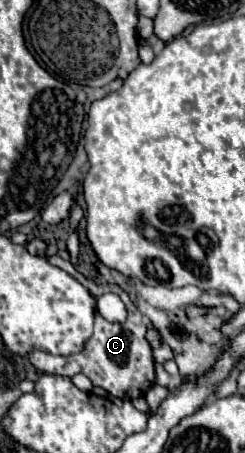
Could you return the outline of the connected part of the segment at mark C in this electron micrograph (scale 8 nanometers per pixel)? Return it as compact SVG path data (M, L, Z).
M52 255L48 257L48 261L64 271L68 271L70 275L74 275L84 287L90 289L90 293L96 293L96 295L102 295L102 293L116 293L126 309L128 309L128 317L124 323L108 323L104 317L96 315L96 325L94 325L94 335L86 341L84 349L76 355L48 355L46 351L30 351L28 353L28 359L30 363L40 369L42 373L58 373L58 375L76 375L76 373L84 373L96 387L102 387L106 389L110 395L114 397L120 397L120 399L136 399L136 397L142 397L152 385L154 385L154 359L152 359L152 349L150 345L146 343L146 325L142 321L142 313L138 311L138 307L130 301L130 297L118 287L118 285L112 285L112 283L96 283L94 279L88 279L84 277L80 271L76 271L72 267L70 261L62 259L60 255Z

